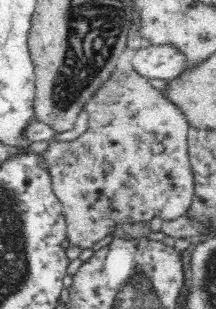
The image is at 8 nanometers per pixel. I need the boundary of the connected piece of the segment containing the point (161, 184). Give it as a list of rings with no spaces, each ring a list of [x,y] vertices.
[[[114,67],[110,77],[98,85],[86,113],[90,117],[90,127],[78,137],[78,141],[50,143],[48,151],[44,151],[54,193],[64,205],[68,245],[82,251],[96,249],[112,237],[114,227],[120,223],[150,223],[154,217],[160,217],[162,221],[176,219],[190,209],[194,195],[194,175],[188,157],[190,123],[180,107],[166,99],[166,93],[154,89],[148,77],[142,77],[132,67]]]

